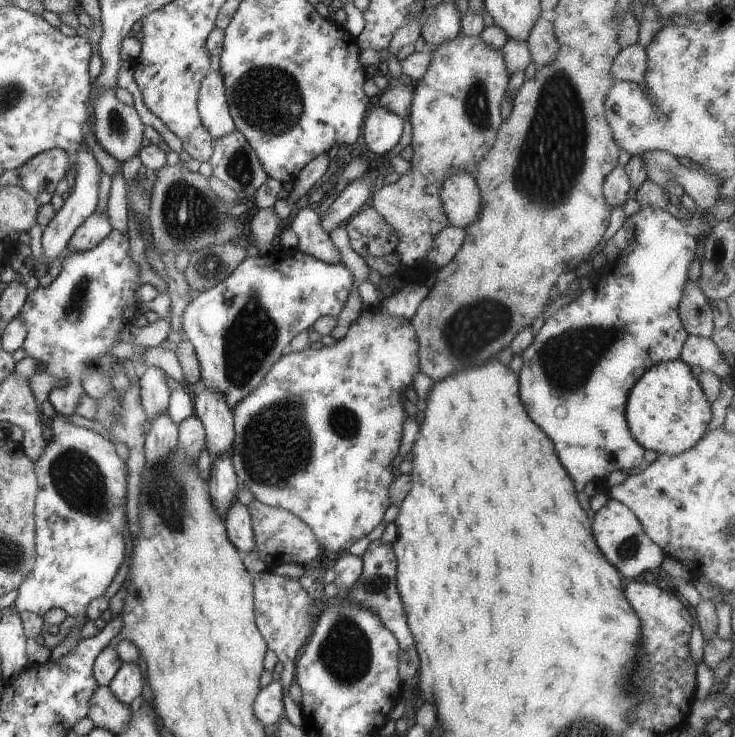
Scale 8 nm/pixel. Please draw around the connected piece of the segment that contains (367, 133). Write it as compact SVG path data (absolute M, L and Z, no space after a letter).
M373 103L369 107L360 136L371 152L383 156L399 142L404 120Z

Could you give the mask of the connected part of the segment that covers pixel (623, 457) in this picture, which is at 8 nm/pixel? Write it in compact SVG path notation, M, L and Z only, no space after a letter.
M640 206L639 211L635 212L633 216L629 216L623 221L623 224L619 226L619 229L605 242L602 252L605 256L605 264L599 272L599 280L597 285L590 286L584 289L582 294L579 294L575 300L569 304L562 306L553 312L547 320L544 321L542 326L537 330L537 333L533 336L531 344L525 348L522 352L522 366L518 371L519 377L519 398L525 406L525 410L529 415L529 418L547 436L553 443L555 454L559 459L559 464L565 469L567 476L573 482L573 488L577 492L583 490L583 486L587 482L593 480L603 480L607 477L609 472L613 470L631 471L635 467L643 465L643 452L644 448L641 448L635 439L629 432L627 422L625 420L625 402L627 402L627 393L631 390L634 382L637 382L637 378L643 374L646 370L649 370L654 364L662 362L669 362L679 359L679 352L681 352L681 346L687 338L687 332L683 329L683 324L679 319L679 312L677 312L677 304L681 300L681 294L683 294L683 286L687 282L687 270L689 270L689 264L695 257L695 250L697 250L697 240L705 238L709 228L713 226L713 216L709 212L691 212L687 215L685 220L679 220L674 218L670 213L664 210L655 210L651 206Z

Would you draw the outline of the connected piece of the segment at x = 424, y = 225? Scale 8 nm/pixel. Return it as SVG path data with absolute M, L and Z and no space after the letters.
M457 33L455 38L441 42L429 53L431 62L423 78L419 78L410 102L408 121L411 124L412 156L409 160L409 169L395 182L382 184L379 190L372 191L368 203L383 215L383 220L391 226L391 230L395 230L396 244L393 253L398 258L395 276L403 283L418 281L426 273L430 265L425 262L425 254L431 248L437 232L441 232L448 225L448 219L439 198L439 184L443 178L451 174L475 176L475 170L481 158L493 146L499 123L502 121L499 110L508 80L501 50L493 50L491 46L487 46L479 35L463 36Z

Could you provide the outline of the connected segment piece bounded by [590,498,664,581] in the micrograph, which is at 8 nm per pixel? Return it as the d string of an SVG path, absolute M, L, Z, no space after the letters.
M607 499L605 504L595 512L591 520L591 534L607 562L619 571L621 578L641 577L647 570L657 568L663 560L662 550L643 532L635 515L626 506L613 499Z

